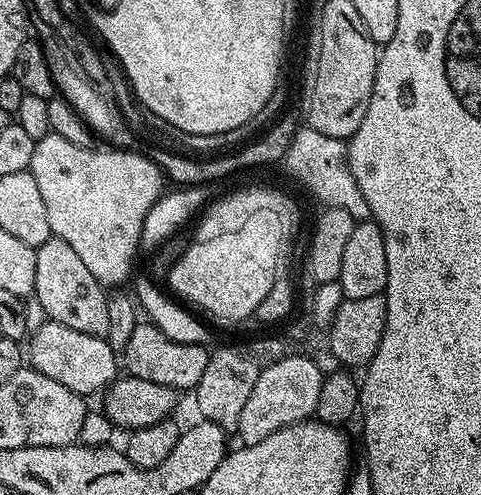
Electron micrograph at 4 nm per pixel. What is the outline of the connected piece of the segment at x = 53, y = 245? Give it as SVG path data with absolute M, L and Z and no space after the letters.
M50 237L36 247L36 288L33 297L43 308L45 317L52 322L76 328L76 332L88 332L88 336L105 338L108 332L107 291L101 282L88 272L84 260L66 240Z

